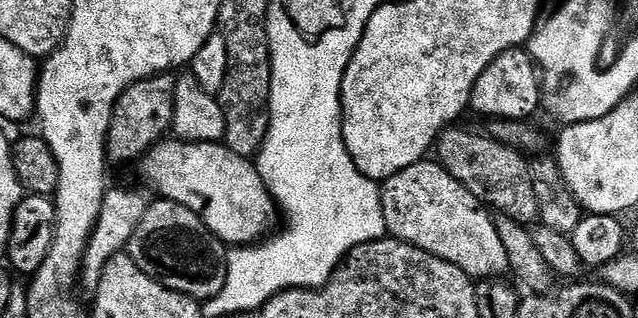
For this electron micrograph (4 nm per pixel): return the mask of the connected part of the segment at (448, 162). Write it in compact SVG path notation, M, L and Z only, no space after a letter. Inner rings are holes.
M446 128L436 142L435 157L439 164L452 177L459 179L459 183L463 183L463 187L467 187L471 195L483 198L484 204L492 207L498 214L522 223L533 220L536 222L541 216L541 204L536 197L533 171L526 154L497 141L488 132L472 133L469 129L457 128Z

